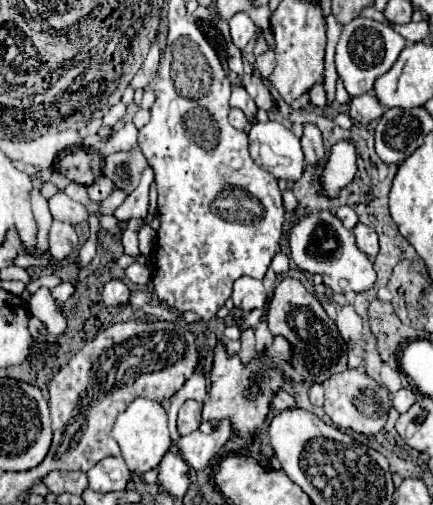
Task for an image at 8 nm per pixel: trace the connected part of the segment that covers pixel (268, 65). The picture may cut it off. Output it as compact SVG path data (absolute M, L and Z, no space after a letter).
M268 50L262 56L258 56L256 58L256 68L258 68L262 78L268 78L272 74L272 70L274 70L274 52Z

